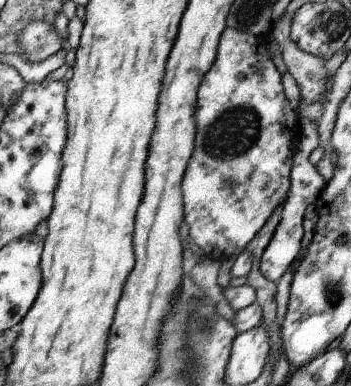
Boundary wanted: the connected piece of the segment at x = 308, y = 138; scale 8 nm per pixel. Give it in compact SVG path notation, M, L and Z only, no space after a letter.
M302 119L298 150L295 152L290 173L291 187L289 188L287 199L280 209L280 220L275 228L275 233L273 233L271 241L263 250L260 261L261 273L263 277L266 277L269 281L278 283L280 277L287 271L290 263L297 257L303 237L303 213L305 213L307 205L309 205L309 203L315 203L317 197L319 197L320 193L324 190L326 184L325 179L317 172L317 168L309 162L309 154L318 145L320 145L320 143L317 122Z

